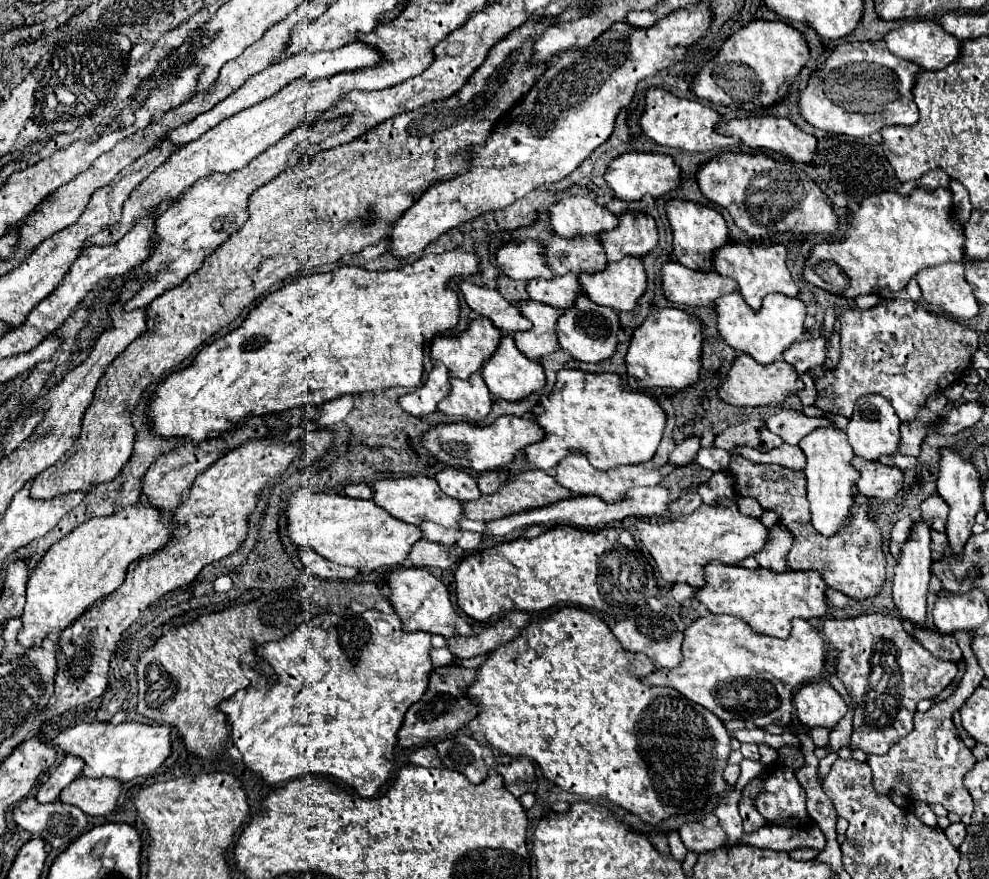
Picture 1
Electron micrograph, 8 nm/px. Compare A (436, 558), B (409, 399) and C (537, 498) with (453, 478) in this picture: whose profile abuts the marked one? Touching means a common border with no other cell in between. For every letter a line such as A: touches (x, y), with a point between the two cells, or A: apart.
A: apart
B: apart
C: touches (472, 500)

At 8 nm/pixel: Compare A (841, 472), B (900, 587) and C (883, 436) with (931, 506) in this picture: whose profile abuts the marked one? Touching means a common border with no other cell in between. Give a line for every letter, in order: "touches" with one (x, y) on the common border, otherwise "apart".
A: apart
B: touches (926, 521)
C: apart

